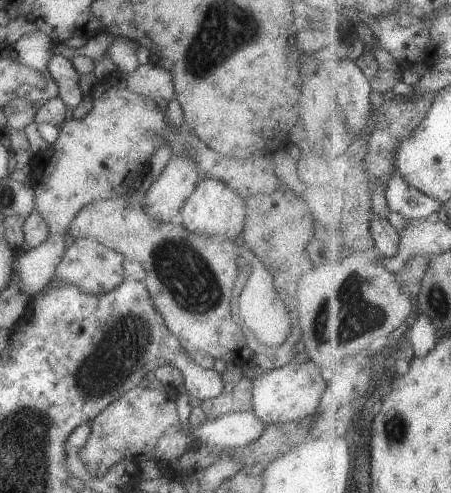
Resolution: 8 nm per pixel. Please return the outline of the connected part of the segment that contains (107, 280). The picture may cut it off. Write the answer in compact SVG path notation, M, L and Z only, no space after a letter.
M94 239L68 240L66 251L64 251L60 263L54 269L54 275L52 276L52 283L50 285L58 287L60 283L68 283L68 285L78 287L82 293L100 295L100 293L106 293L106 291L114 289L114 287L120 285L122 280L125 279L123 276L122 261L124 261L124 255L120 255L120 253L104 247L102 243L98 243Z

